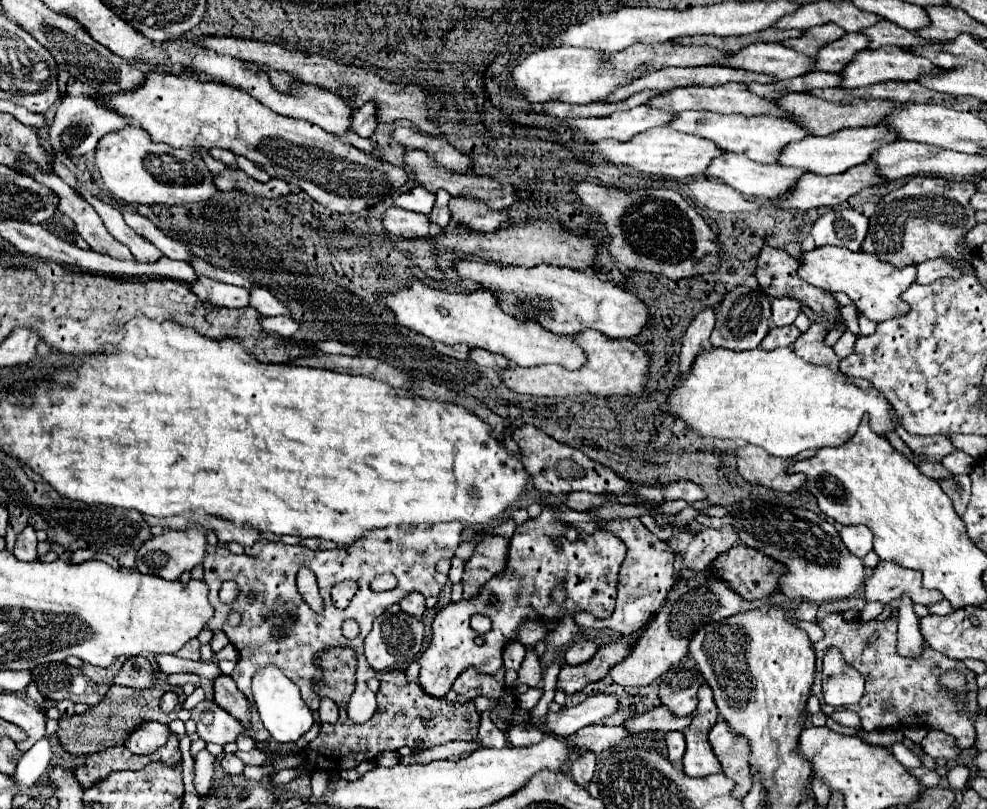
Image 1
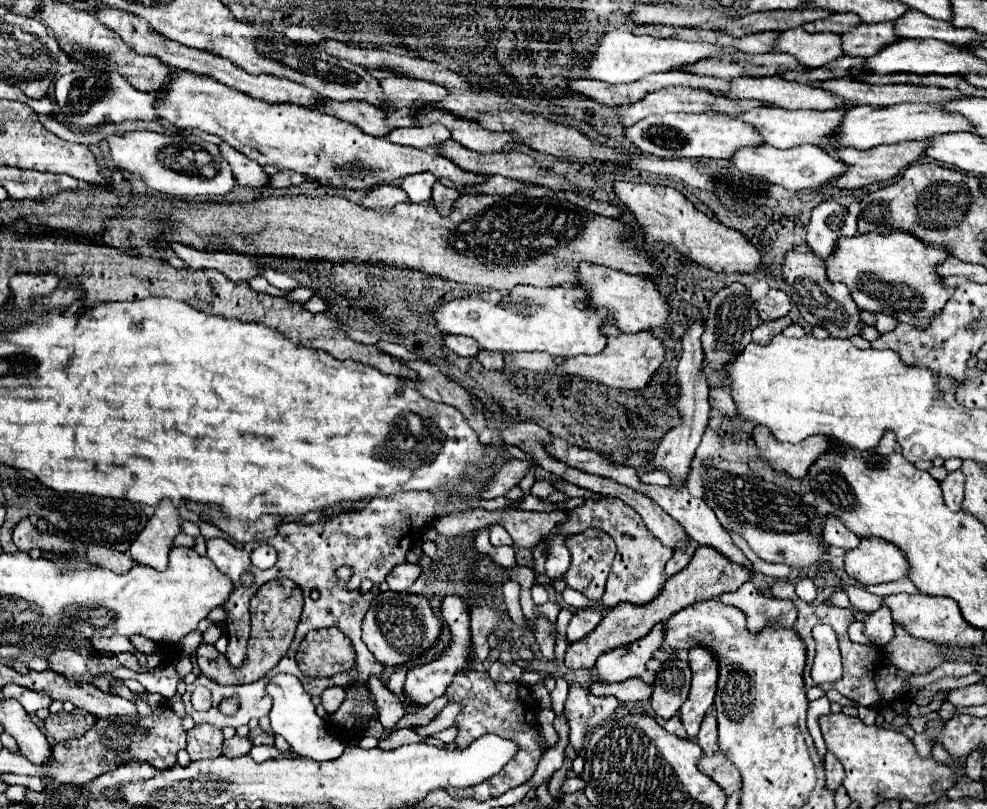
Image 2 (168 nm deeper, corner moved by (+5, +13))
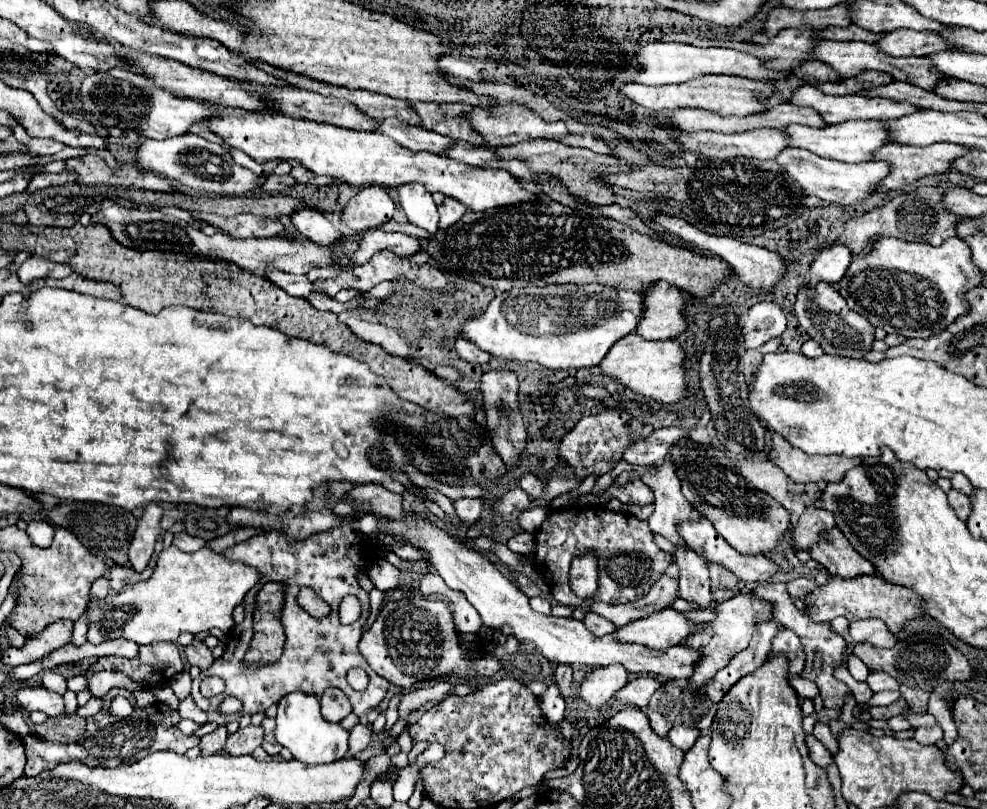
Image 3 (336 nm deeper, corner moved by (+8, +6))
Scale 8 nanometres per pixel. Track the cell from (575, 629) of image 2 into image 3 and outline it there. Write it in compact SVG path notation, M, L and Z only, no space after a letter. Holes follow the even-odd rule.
M586 612L582 622L588 628L588 632L592 632L594 636L606 636L606 634L612 634L616 630L616 626L610 620L606 620L602 616L596 616L594 612Z

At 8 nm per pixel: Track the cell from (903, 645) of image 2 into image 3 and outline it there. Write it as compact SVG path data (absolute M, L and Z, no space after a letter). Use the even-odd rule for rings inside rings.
M900 686L900 694L908 700L910 708L916 712L916 714L924 714L926 712L926 704L928 704L928 696L930 692L924 692L920 688L908 688L908 686Z

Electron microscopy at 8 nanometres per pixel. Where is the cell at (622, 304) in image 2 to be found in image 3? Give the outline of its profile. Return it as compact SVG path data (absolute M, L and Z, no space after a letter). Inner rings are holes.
M656 282L644 290L644 310L636 326L636 334L644 340L668 340L686 330L682 308L684 294L670 284Z

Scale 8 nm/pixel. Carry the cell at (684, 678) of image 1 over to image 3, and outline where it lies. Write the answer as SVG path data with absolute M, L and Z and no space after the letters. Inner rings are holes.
M672 680L664 682L650 698L650 704L646 708L646 716L650 720L652 730L658 736L666 736L668 730L676 724L680 716L680 700L682 700L682 688L674 684Z

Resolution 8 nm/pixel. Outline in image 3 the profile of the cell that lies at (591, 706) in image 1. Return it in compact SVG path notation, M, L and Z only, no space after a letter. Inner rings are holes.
M640 676L630 680L622 690L616 692L616 698L624 704L624 706L632 706L632 708L640 708L644 710L648 706L650 696L660 688L660 682L656 678L650 676Z

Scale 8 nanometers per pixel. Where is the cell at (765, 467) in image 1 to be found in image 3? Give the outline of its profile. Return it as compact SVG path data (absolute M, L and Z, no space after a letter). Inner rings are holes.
M772 434L772 450L768 458L794 482L838 482L848 470L862 462L860 458L846 458L836 454L810 456L790 446L790 442L786 442L780 434Z

